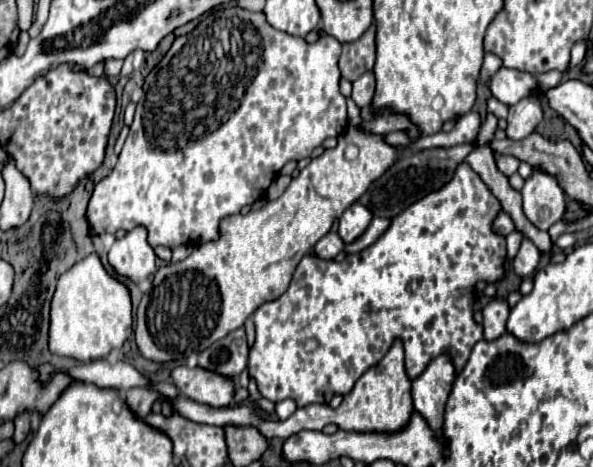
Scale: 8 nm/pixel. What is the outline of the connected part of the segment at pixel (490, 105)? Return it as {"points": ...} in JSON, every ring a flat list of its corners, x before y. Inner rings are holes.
{"points":[[490,97,487,101,487,111,493,113,498,118,506,119,509,113,509,107,494,97]]}

